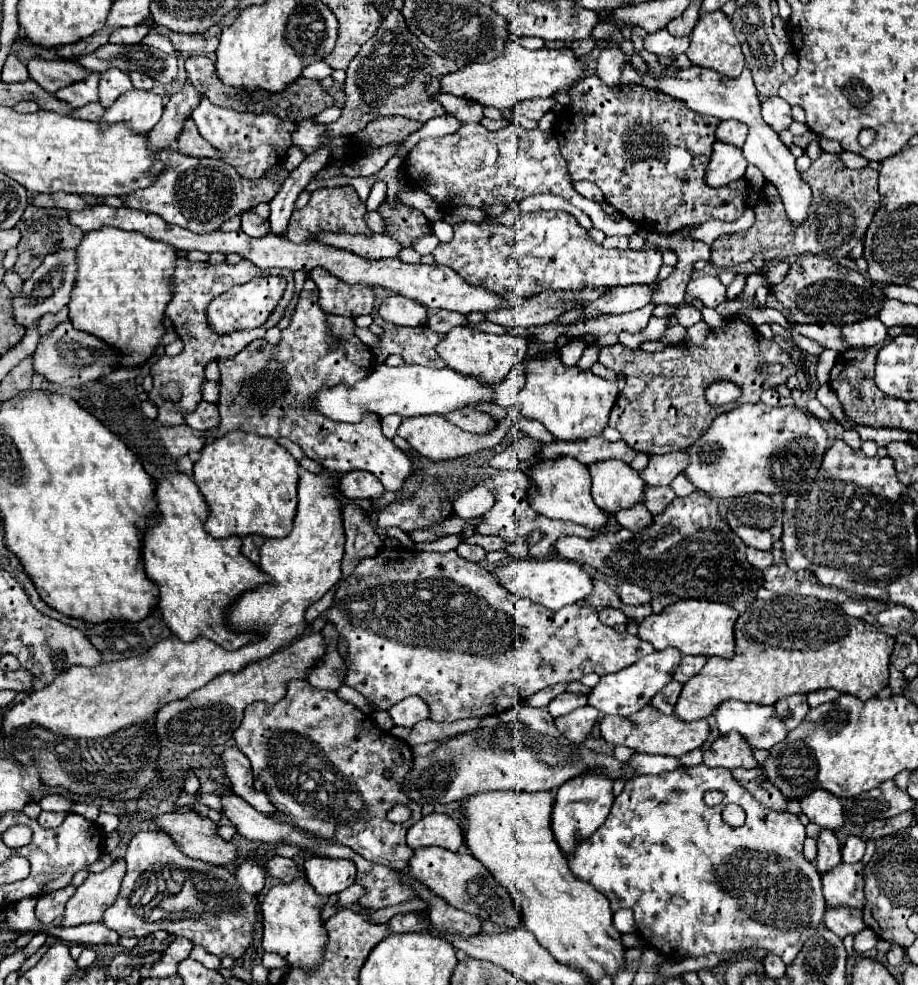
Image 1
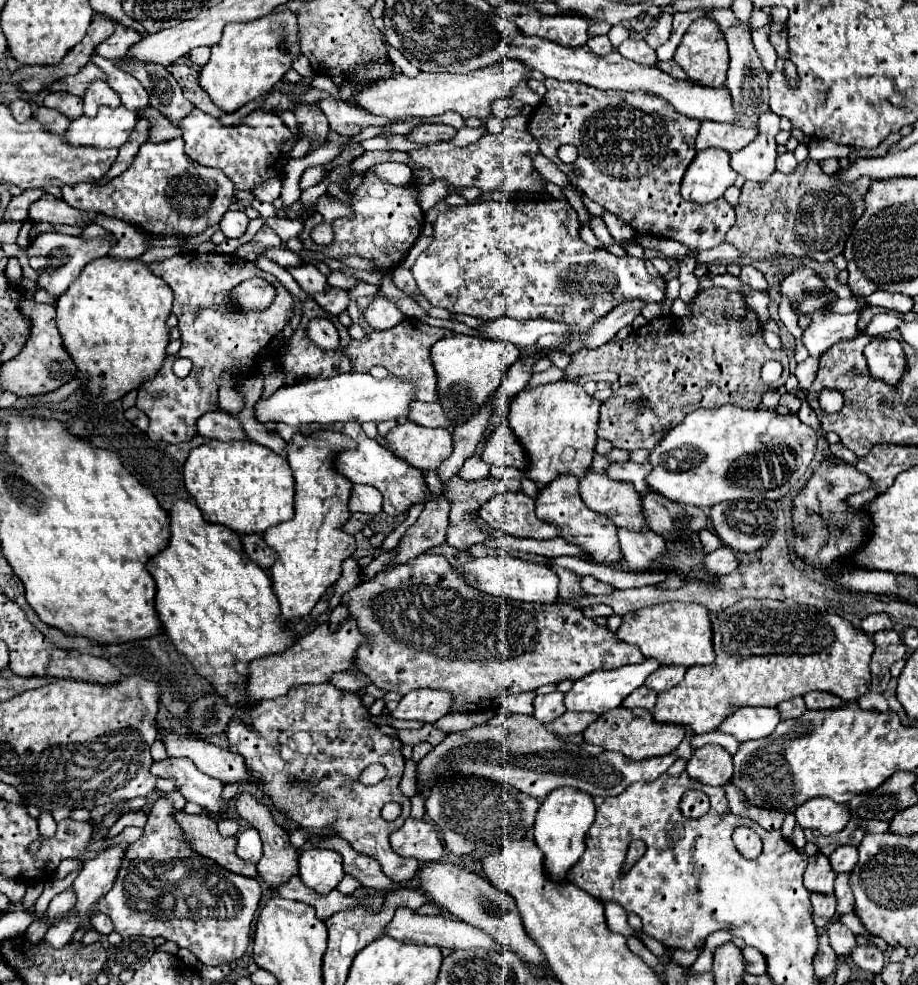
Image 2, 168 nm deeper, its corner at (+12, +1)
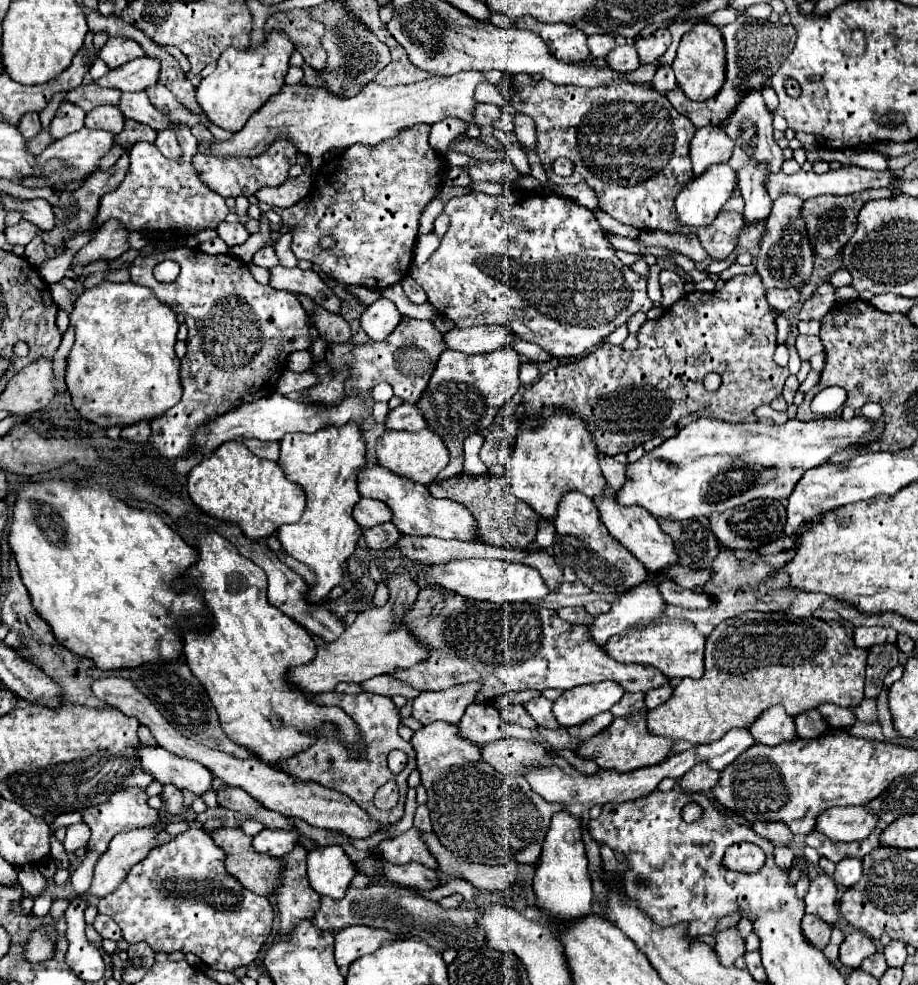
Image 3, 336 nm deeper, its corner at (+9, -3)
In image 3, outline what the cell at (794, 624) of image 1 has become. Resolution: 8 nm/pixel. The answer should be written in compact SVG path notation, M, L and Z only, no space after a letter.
M742 613L722 621L706 639L704 675L700 679L680 679L672 697L664 705L648 711L648 733L702 745L724 737L724 733L734 727L750 727L772 705L784 705L790 717L818 709L822 703L854 709L864 699L866 657L868 651L856 649L856 645L852 645L852 635L840 623L826 623L814 617L792 617L786 613Z

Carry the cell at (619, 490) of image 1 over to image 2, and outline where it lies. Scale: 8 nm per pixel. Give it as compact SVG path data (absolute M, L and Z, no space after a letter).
M589 469L585 477L579 479L579 493L589 509L609 517L615 525L627 529L645 527L641 495L627 481L615 481L607 477L607 473Z

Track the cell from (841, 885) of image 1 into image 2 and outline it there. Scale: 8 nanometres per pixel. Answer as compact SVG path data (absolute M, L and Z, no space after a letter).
M811 893L811 905L813 905L813 921L819 929L831 923L831 917L835 917L837 911L837 897L823 895L823 893Z

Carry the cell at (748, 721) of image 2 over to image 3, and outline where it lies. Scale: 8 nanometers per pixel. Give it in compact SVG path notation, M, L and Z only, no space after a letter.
M776 705L772 709L766 709L758 719L756 725L748 729L752 737L756 737L756 743L764 745L780 745L784 741L798 739L794 719L784 713L784 707Z

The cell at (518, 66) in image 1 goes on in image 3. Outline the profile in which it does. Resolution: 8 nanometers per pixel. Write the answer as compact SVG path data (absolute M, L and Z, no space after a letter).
M464 71L458 75L450 75L450 77L432 77L432 81L418 81L412 85L398 85L398 87L384 87L378 83L368 85L362 93L358 93L356 97L344 99L344 97L332 97L332 93L328 93L326 89L314 89L314 87L306 87L306 85L284 85L284 89L272 97L260 111L256 111L246 127L238 133L234 133L230 139L226 141L200 141L198 143L198 153L210 153L216 157L258 157L262 155L278 137L284 137L300 151L312 157L312 169L316 169L316 163L322 163L322 155L326 151L330 151L332 147L342 147L348 149L352 145L378 145L380 141L386 141L390 137L396 137L398 131L408 129L412 125L418 123L426 123L426 125L434 125L446 117L458 117L466 123L472 123L472 109L476 105L474 101L474 89L478 83L486 81L482 73L478 71Z

